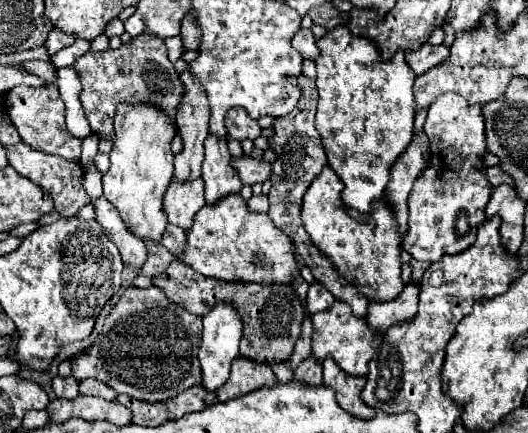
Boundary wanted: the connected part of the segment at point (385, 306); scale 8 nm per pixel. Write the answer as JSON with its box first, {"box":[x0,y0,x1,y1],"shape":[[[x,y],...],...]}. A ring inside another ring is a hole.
{"box":[366,283,420,335],"shape":[[[410,283],[392,303],[372,303],[370,301],[368,317],[366,317],[370,329],[376,331],[378,335],[384,335],[396,323],[414,319],[418,311],[418,293],[420,293],[418,287]]]}

